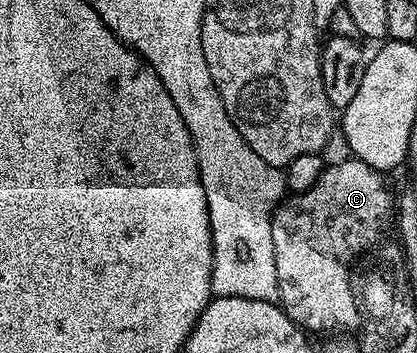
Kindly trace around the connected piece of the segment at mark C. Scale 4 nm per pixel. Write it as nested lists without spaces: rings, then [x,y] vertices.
[[[346,159],[340,164],[328,163],[312,188],[284,199],[271,215],[279,291],[277,303],[294,324],[311,334],[339,332],[342,328],[351,328],[355,323],[360,323],[361,308],[352,285],[351,288],[347,285],[343,259],[369,251],[383,236],[383,220],[390,221],[393,216],[393,192],[391,194],[383,181],[384,173],[360,160]]]

